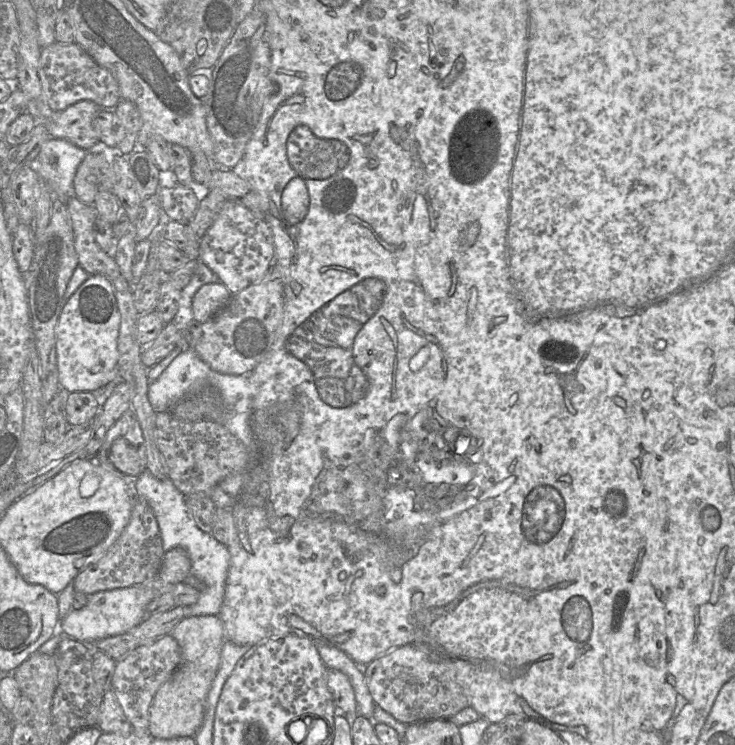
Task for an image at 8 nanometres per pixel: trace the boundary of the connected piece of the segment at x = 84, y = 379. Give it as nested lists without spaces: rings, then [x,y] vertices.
[[[101,274],[90,275],[66,301],[56,325],[58,382],[62,390],[96,392],[116,376],[120,314],[114,288]]]

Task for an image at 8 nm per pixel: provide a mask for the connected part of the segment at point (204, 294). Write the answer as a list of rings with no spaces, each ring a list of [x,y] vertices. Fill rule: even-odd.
[[[221,282],[203,285],[193,298],[193,317],[196,323],[203,323],[223,309],[232,293]]]

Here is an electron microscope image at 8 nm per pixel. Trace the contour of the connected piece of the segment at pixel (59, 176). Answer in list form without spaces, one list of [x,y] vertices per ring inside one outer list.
[[[49,138],[30,167],[39,174],[55,197],[66,200],[74,196],[75,173],[87,152],[67,140]]]

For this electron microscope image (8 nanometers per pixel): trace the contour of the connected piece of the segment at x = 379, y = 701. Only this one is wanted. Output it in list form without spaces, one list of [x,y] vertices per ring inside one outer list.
[[[406,645],[395,648],[368,665],[362,666],[368,690],[375,704],[405,724],[449,719],[464,708],[469,707],[469,700],[462,686],[454,678],[454,668],[448,668],[445,659],[434,658],[434,655],[437,653],[423,645]]]

